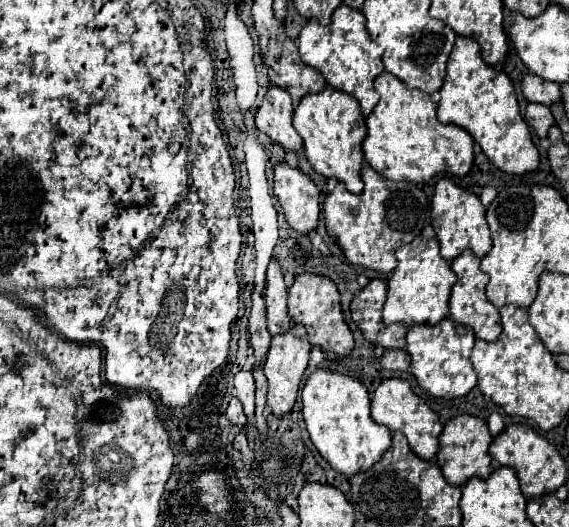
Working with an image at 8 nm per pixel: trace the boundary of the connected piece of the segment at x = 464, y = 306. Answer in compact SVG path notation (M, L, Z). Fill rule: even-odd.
M464 251L462 255L458 255L452 261L452 271L458 275L458 281L452 287L452 295L450 295L450 319L456 323L464 323L464 325L472 327L476 331L478 339L494 341L502 333L500 313L486 297L484 287L488 283L488 275L480 271L480 259L472 251Z

